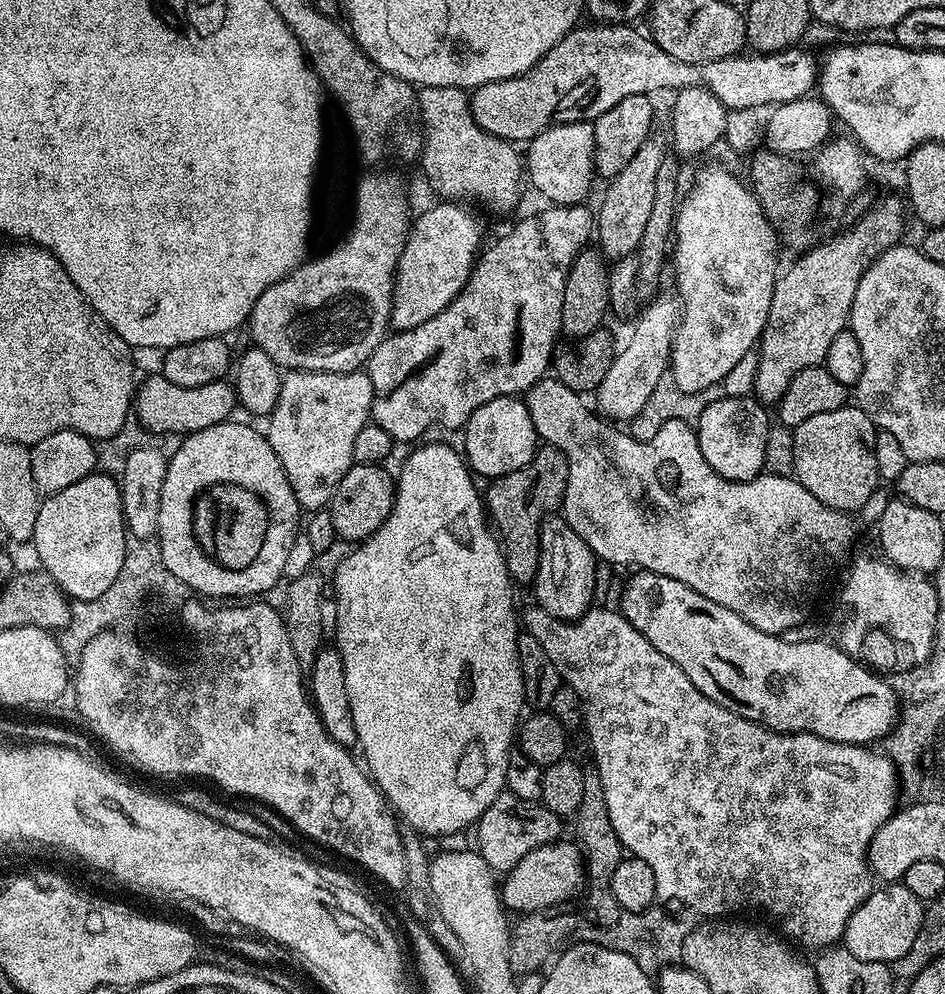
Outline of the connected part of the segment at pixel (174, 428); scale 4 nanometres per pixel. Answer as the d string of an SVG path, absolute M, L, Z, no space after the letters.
M156 374L145 380L143 377L134 393L134 415L148 434L173 432L176 438L183 438L189 432L225 423L237 408L236 389L227 379L215 380L206 386L174 386L170 378Z

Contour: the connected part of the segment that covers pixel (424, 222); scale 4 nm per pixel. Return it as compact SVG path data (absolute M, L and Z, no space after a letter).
M436 202L433 208L426 209L417 220L415 217L411 221L404 247L400 250L400 259L396 262L392 285L390 324L395 331L405 332L434 318L434 314L442 311L463 290L464 283L474 271L474 261L482 248L480 239L484 236L484 228L471 210L460 202Z

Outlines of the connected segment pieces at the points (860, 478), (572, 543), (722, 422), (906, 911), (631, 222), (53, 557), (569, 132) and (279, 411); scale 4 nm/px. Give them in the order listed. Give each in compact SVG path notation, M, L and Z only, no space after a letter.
M845 406L838 410L830 410L827 414L818 414L814 418L806 418L797 428L792 429L794 434L794 479L818 502L830 506L839 512L856 514L863 509L866 498L878 490L881 483L878 474L878 462L874 458L874 442L878 429L870 417L859 406Z
M553 514L540 525L540 546L536 562L535 603L546 614L559 620L576 620L593 607L592 595L596 592L596 556L574 534L574 530L564 521L563 515Z
M724 396L720 401L710 402L699 411L694 424L702 458L706 458L706 462L710 462L714 471L727 480L753 480L761 475L766 458L766 434L770 427L768 412L769 409L752 396Z
M903 882L873 887L866 902L854 910L844 931L843 947L848 948L854 958L862 958L862 962L882 962L891 966L914 946L914 938L918 938L920 927L924 925L925 911L925 901L914 898Z
M649 135L648 140L642 142L638 154L634 154L634 158L622 166L620 173L607 181L608 189L600 200L600 213L597 211L594 216L594 236L600 239L598 248L605 257L631 257L640 245L642 230L646 230L646 221L654 206L654 178L666 155L665 137L663 140L656 135Z
M97 470L74 486L51 493L41 503L31 542L38 548L41 569L54 578L65 596L81 601L101 597L113 585L128 536L117 477Z
M589 121L551 124L527 141L526 148L526 180L528 176L529 182L548 199L545 201L549 205L579 204L585 199L583 196L587 194L594 177L594 132Z
M292 370L280 381L278 406L274 406L272 415L267 421L266 435L274 454L278 454L278 462L282 462L282 470L286 470L286 478L290 482L290 490L294 490L294 498L301 509L309 513L327 509L332 502L332 495L342 482L346 470L353 466L354 437L358 430L369 423L372 414L372 383L367 371L355 372L301 372Z

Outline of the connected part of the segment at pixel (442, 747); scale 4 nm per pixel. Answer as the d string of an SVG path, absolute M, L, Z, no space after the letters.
M445 442L439 444L424 444L413 447L406 458L404 469L399 479L395 481L396 497L394 498L394 506L391 514L386 518L386 522L367 540L363 541L359 546L353 547L351 554L341 562L334 573L336 580L336 641L334 647L340 654L340 665L344 671L346 680L346 698L350 702L350 714L354 718L354 730L356 731L356 744L358 748L364 751L363 763L366 765L366 771L372 777L377 788L384 793L384 799L394 809L395 815L399 817L405 825L409 824L413 833L424 836L452 836L455 832L460 832L463 828L471 829L476 821L486 810L486 806L490 806L490 802L494 802L494 798L498 798L500 792L505 791L506 785L506 766L508 765L508 753L513 751L514 737L518 732L518 725L521 723L522 715L520 711L526 708L526 697L524 695L524 676L520 672L520 659L518 658L518 608L512 605L512 591L514 585L512 577L508 574L508 567L504 561L504 551L500 548L500 541L493 529L490 527L490 521L486 515L484 501L482 499L481 489L476 489L477 481L474 479L473 473L470 471L463 455L452 449L451 445Z

